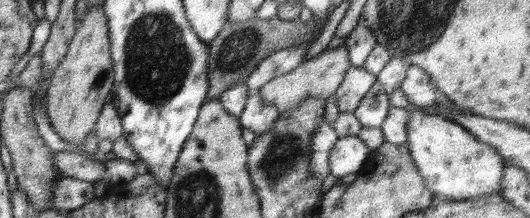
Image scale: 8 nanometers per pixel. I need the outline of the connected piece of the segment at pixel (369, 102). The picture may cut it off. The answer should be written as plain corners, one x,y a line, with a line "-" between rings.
375,82
355,108
354,114
362,126
381,128
384,119
387,119
389,105
390,94

